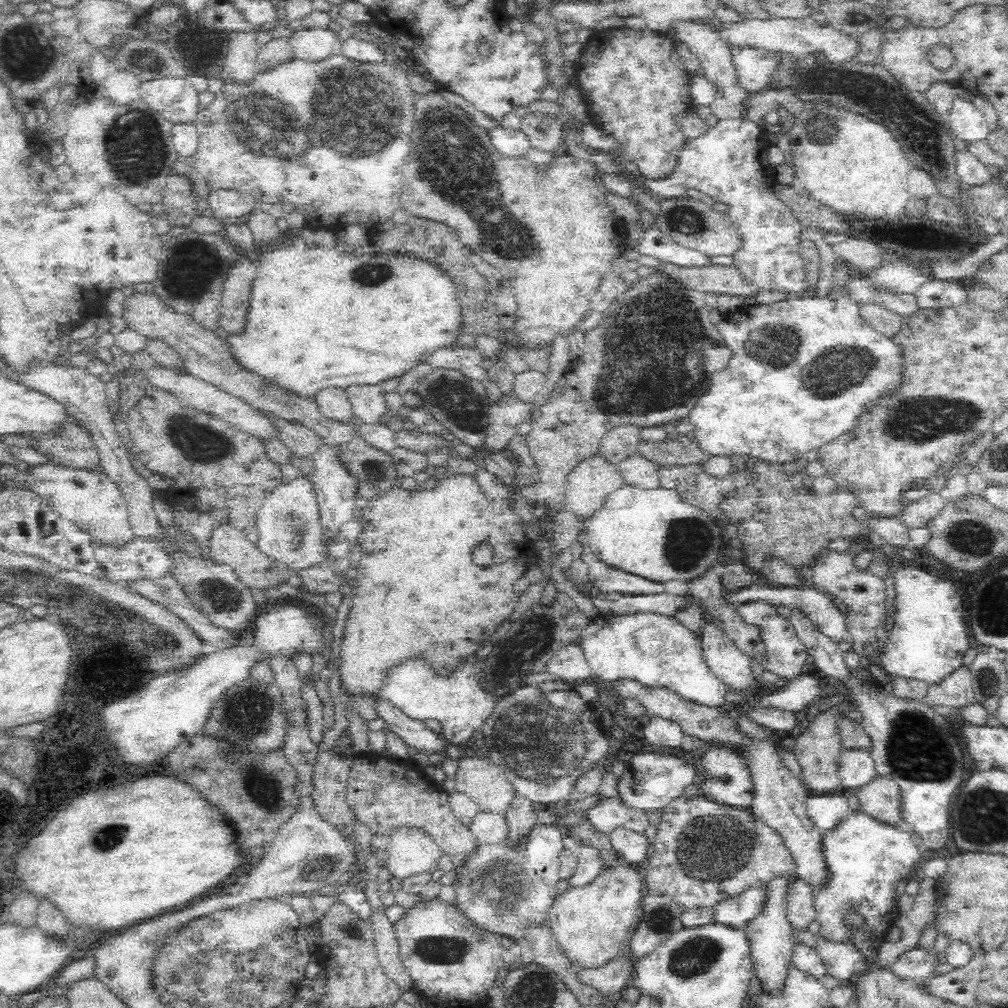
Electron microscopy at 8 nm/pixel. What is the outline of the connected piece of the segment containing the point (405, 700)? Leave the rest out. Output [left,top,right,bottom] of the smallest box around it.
[381,662,497,746]

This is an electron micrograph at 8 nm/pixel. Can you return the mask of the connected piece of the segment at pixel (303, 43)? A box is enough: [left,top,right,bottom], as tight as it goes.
[289,24,339,62]

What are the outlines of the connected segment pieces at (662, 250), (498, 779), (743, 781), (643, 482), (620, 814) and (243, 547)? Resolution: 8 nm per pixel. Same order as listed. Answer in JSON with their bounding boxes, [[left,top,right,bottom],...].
[[635,227,713,268],[455,758,516,815],[698,746,753,810],[617,452,660,490],[585,796,651,836],[209,524,291,589]]

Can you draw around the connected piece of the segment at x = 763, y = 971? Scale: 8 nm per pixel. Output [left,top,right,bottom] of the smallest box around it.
[744,878,794,991]

